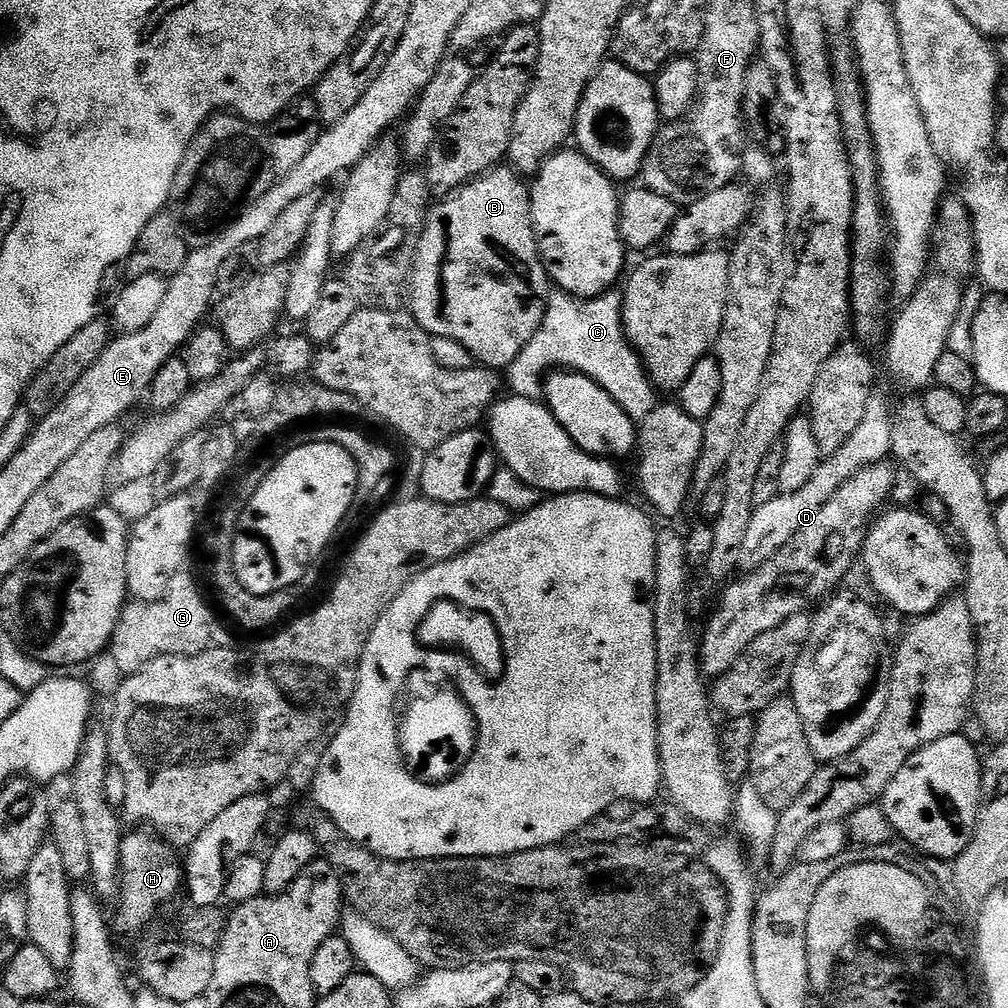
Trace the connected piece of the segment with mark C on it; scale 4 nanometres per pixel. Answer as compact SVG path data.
M609 290L602 296L591 298L559 294L552 301L547 301L544 321L522 354L518 354L514 371L520 376L528 376L532 372L532 364L536 368L556 364L552 366L563 366L582 376L589 376L595 384L602 386L602 390L606 390L606 394L610 394L610 398L614 398L614 402L618 402L618 406L622 406L627 416L640 422L658 407L658 392L639 352L633 349L624 335L622 300L614 293Z

